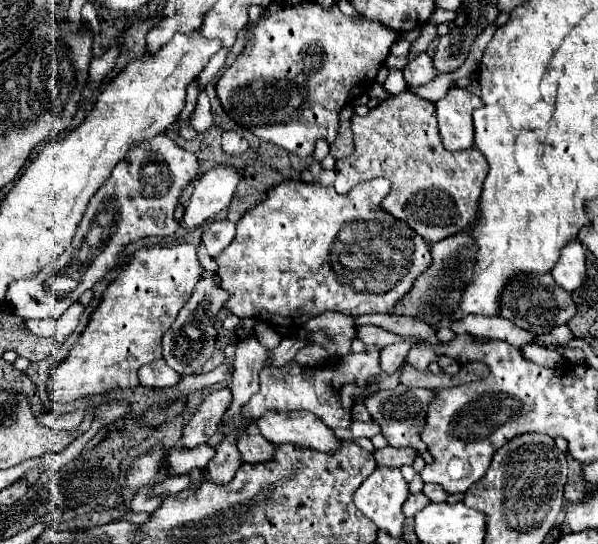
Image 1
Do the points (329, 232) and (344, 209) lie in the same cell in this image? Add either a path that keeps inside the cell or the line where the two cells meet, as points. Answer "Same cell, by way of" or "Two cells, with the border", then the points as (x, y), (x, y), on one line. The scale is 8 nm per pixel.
Same cell, by way of (339, 218)

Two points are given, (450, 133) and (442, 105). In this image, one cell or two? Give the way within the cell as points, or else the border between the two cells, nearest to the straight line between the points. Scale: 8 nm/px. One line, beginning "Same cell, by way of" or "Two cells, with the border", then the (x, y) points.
Same cell, by way of (456, 127)

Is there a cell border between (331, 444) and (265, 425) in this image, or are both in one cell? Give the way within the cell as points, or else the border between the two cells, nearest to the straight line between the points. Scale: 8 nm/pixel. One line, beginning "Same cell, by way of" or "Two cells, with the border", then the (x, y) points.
Same cell, by way of (315, 434)

